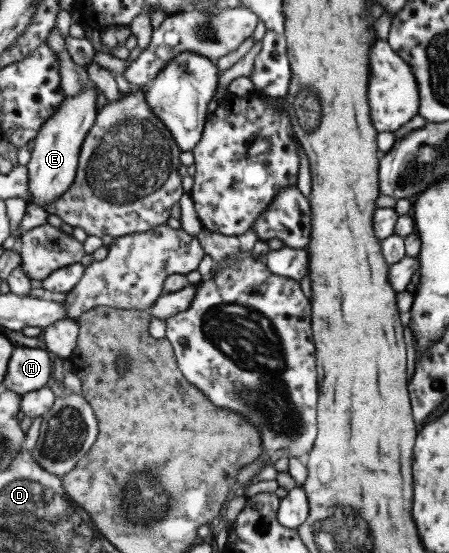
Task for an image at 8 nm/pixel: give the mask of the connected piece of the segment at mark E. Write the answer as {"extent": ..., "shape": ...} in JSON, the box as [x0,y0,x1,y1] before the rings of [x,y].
{"extent":[26,81,99,206],"shape":[[[90,81],[76,96],[66,96],[57,111],[39,128],[34,138],[31,159],[26,165],[29,170],[30,203],[42,206],[57,201],[75,183],[80,149],[99,111],[96,106],[97,90],[96,83]]]}

